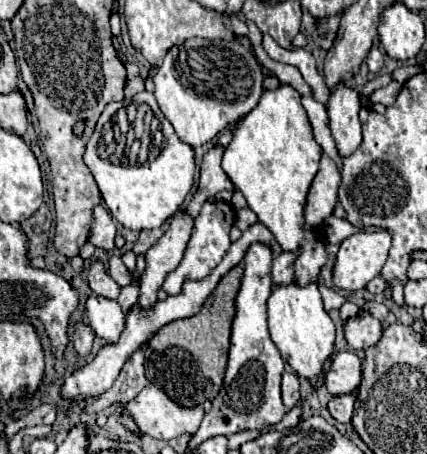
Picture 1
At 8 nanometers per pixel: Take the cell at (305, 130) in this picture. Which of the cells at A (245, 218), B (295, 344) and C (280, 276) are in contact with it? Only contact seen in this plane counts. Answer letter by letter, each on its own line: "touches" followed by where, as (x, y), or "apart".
A: touches (253, 212)
B: touches (305, 284)
C: touches (294, 262)

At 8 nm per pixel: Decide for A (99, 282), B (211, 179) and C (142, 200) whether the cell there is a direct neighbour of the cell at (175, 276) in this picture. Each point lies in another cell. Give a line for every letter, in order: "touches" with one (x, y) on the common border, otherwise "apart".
A: apart
B: touches (200, 208)
C: apart

